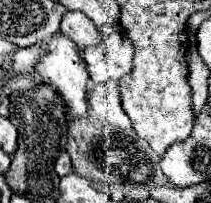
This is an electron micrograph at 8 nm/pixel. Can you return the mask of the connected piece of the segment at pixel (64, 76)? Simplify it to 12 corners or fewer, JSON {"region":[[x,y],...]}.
{"region":[[55,34],[37,74],[61,94],[69,120],[87,116],[89,74],[77,46]]}

